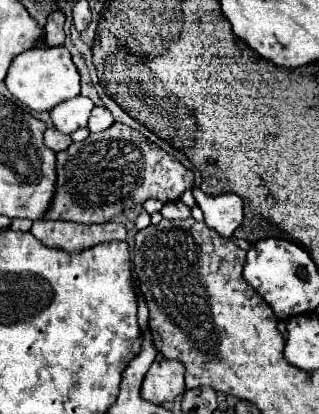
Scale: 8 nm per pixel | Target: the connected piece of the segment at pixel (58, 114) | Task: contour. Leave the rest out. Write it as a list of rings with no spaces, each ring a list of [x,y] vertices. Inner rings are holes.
[[[77,96],[69,102],[61,102],[61,106],[55,106],[51,112],[53,126],[63,134],[73,134],[79,128],[87,128],[89,114],[95,108],[93,100],[85,96]]]

